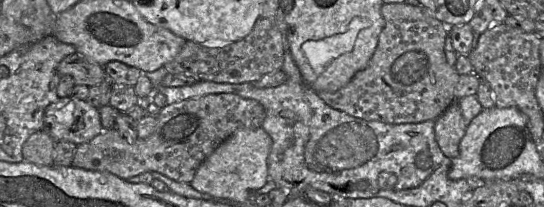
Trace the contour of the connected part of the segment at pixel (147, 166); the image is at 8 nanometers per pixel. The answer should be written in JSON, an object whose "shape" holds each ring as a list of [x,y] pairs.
{"shape":[[[233,93],[207,94],[165,106],[160,110],[156,130],[149,137],[130,143],[115,129],[103,130],[92,140],[77,145],[72,166],[85,170],[109,172],[122,179],[145,172],[159,172],[182,183],[191,184],[196,171],[209,155],[239,129],[262,127],[266,117],[264,107],[256,100],[242,98]]]}

